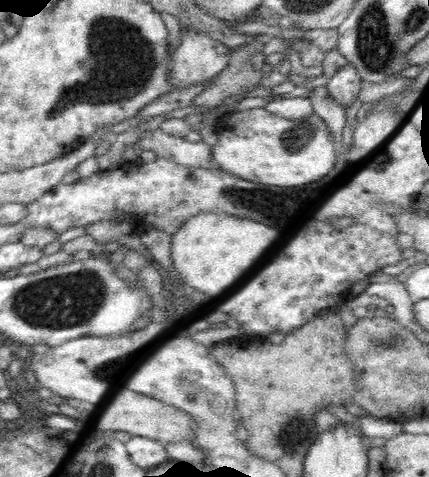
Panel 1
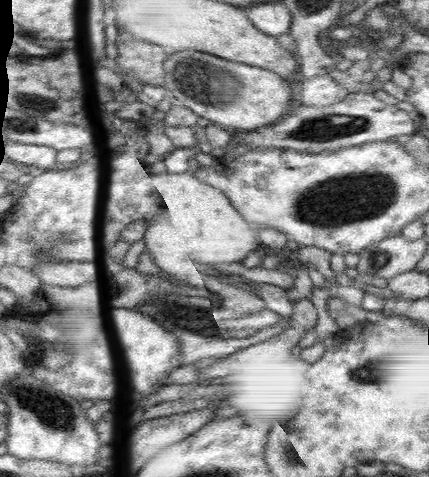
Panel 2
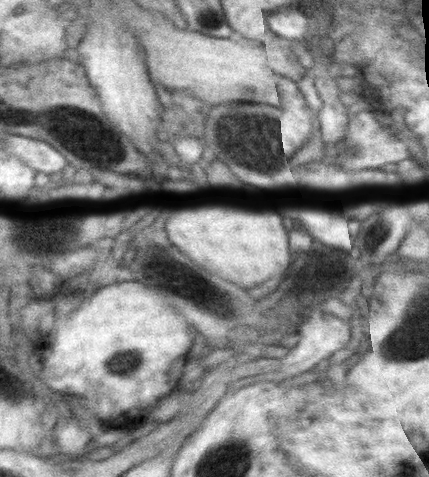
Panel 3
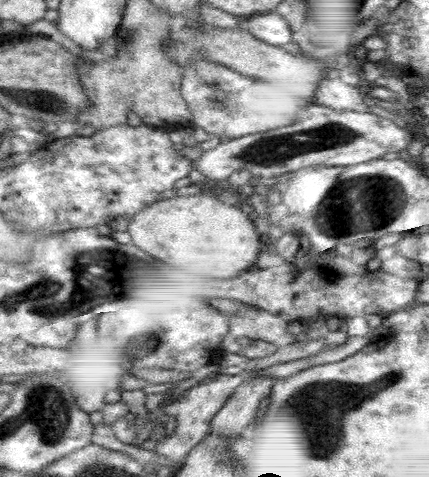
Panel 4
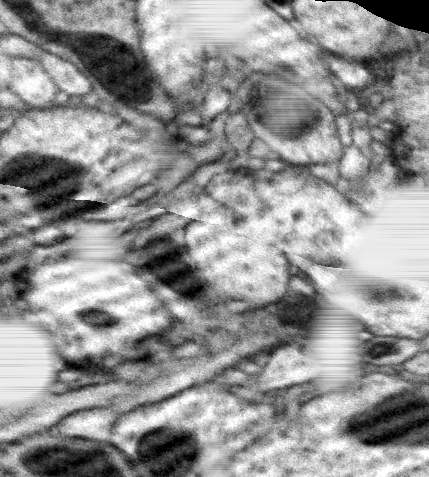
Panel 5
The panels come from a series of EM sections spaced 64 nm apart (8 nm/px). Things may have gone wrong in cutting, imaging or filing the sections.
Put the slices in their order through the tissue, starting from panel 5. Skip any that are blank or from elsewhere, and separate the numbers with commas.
5, 3, 2, 4, 1

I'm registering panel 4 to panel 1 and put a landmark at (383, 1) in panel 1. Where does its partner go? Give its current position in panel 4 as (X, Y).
(38, 455)

